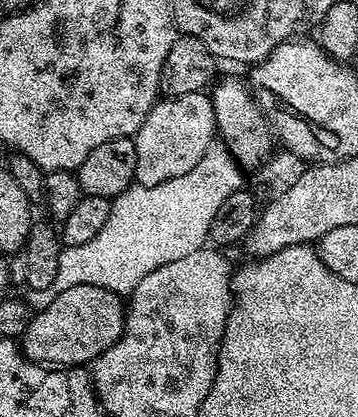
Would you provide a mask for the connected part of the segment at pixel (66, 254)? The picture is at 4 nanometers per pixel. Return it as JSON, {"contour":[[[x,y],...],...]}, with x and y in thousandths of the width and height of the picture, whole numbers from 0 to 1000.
{"contour":[[[603,336],[581,355],[581,365],[559,374],[559,393],[547,393],[536,412],[514,412],[514,422],[492,422],[492,432],[458,432],[458,441],[360,446],[355,456],[335,460],[335,470],[313,477],[302,528],[291,528],[291,547],[279,547],[279,556],[268,556],[257,576],[176,597],[159,635],[156,671],[145,674],[145,686],[123,698],[70,698],[73,731],[95,748],[134,739],[134,729],[145,729],[159,705],[187,691],[212,691],[212,681],[257,681],[268,691],[302,691],[302,700],[316,705],[363,707],[380,681],[391,681],[391,671],[413,662],[413,652],[436,652],[436,643],[480,633],[480,624],[514,624],[514,614],[578,588],[592,525],[603,520],[615,489],[626,489],[626,480],[648,470],[648,460],[679,453],[676,417],[682,420],[679,400],[645,369],[640,350]]]}

